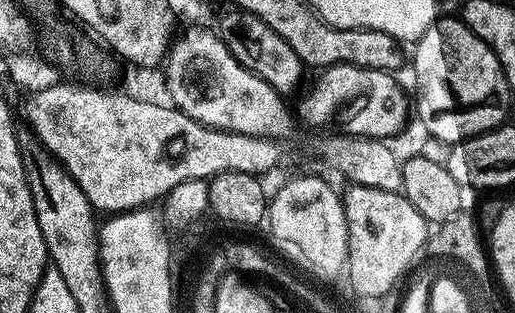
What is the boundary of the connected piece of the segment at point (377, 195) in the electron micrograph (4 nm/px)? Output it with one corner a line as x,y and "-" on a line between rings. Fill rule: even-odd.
355,182
349,186
343,188
342,198
349,225
356,290
369,295
386,289
391,291
407,273
408,266
416,258
421,258
430,236
430,224
401,192
376,189

